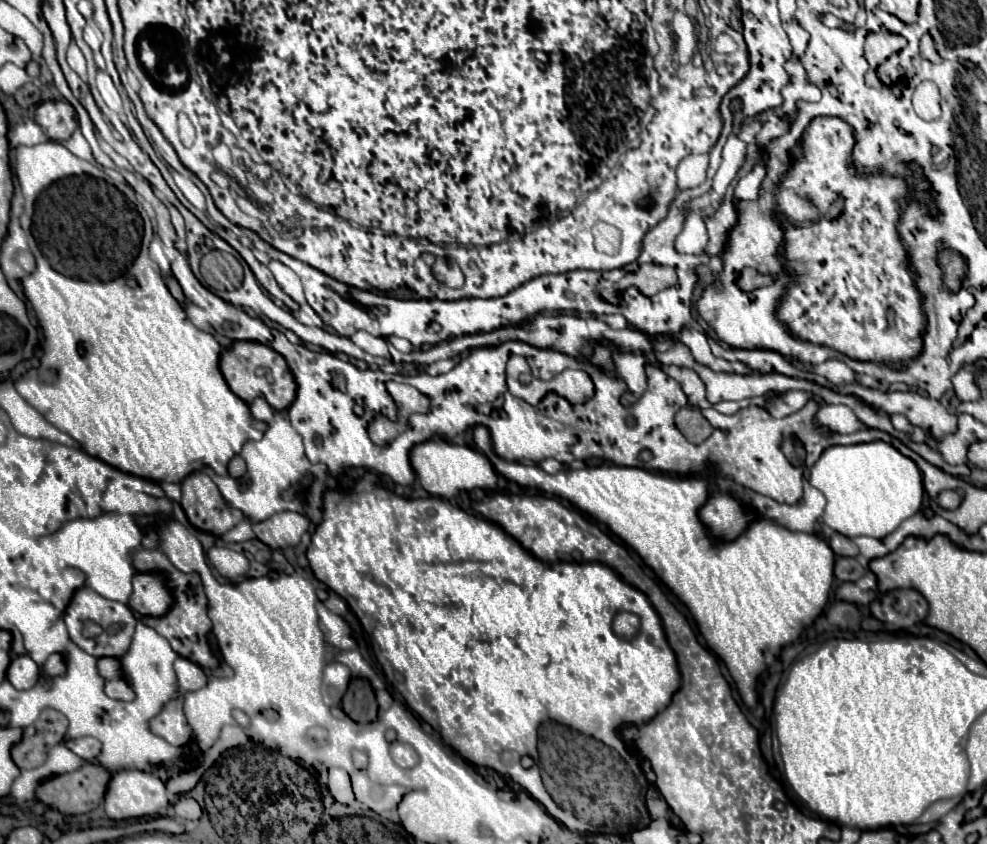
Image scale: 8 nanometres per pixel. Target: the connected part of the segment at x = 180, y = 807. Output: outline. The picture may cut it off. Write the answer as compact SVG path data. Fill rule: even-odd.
M182 796L178 800L178 804L174 806L174 810L176 810L176 814L180 818L186 818L186 820L198 820L202 816L200 804L194 798L190 798L190 796Z

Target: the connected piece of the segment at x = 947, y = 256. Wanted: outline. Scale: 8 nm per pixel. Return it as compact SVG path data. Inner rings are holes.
M944 248L938 252L938 264L942 268L942 280L944 280L944 288L948 292L958 292L962 288L962 282L966 278L968 266L966 266L966 258L950 248Z

